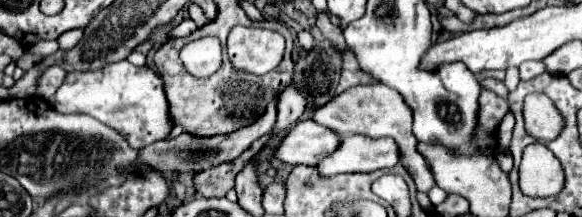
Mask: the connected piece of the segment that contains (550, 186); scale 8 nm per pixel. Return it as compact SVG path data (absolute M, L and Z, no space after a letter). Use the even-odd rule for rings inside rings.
M541 142L523 150L519 186L527 196L553 196L563 188L563 168L555 154Z

